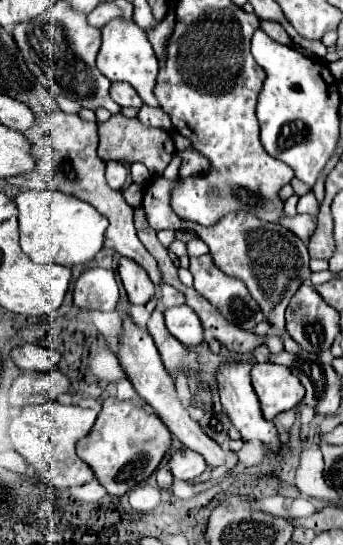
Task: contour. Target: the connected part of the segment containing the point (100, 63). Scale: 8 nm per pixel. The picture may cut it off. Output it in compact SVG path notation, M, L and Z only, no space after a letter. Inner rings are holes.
M109 22L103 30L103 44L97 56L97 68L103 72L103 76L107 76L111 82L127 82L131 84L137 94L141 96L141 100L151 106L151 108L159 108L157 96L155 96L155 78L157 78L157 58L155 52L145 36L145 32L135 24L135 22Z

